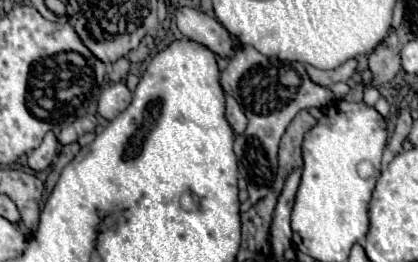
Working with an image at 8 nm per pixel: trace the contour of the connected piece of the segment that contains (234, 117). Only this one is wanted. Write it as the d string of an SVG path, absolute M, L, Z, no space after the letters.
M228 96L228 98L226 98L226 120L230 122L230 126L232 126L234 134L242 134L242 132L246 130L248 120L246 120L246 116L244 116L242 108L238 106L238 102L236 102L232 96Z

